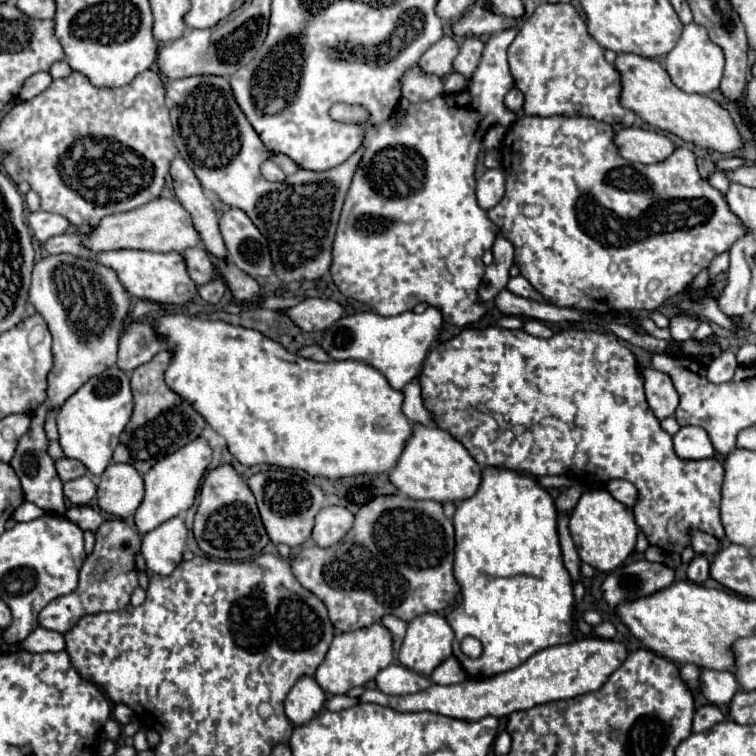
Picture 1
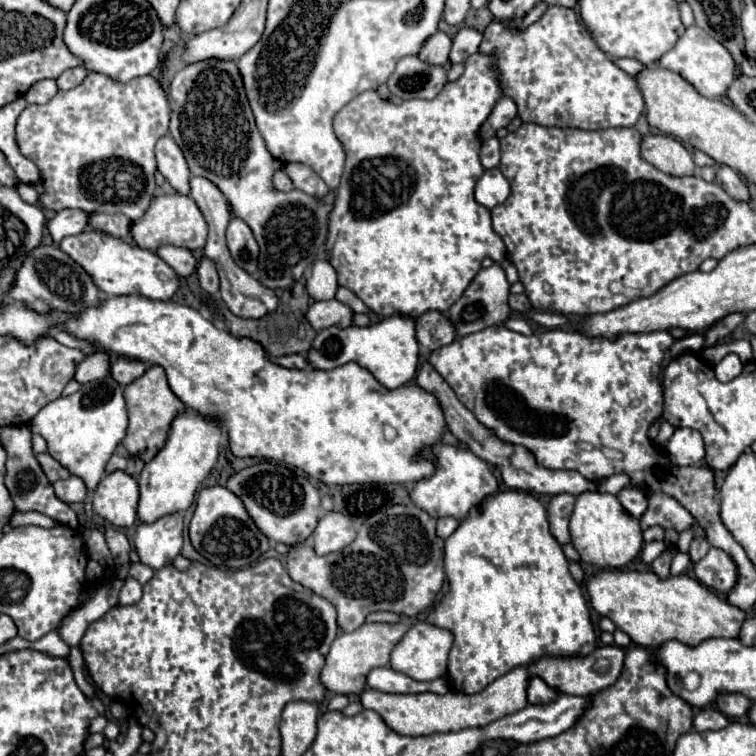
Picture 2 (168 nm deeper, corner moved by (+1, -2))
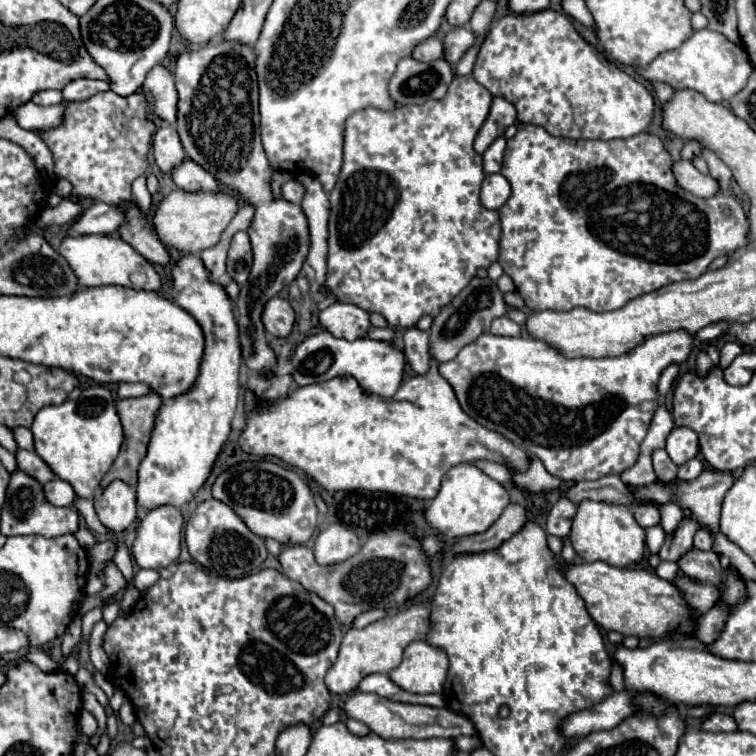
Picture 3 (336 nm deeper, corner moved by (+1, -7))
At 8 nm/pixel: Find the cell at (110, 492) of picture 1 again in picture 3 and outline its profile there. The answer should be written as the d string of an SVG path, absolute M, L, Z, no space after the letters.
M114 480L94 498L94 508L100 522L112 532L128 530L136 518L136 492L122 480Z

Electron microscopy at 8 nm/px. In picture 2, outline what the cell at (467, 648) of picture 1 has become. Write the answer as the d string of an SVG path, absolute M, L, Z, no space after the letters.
M416 621L410 627L410 631L404 635L404 639L392 651L390 667L394 671L400 671L400 673L416 679L416 681L432 681L432 679L446 675L450 647L452 647L452 633L450 631L444 631L440 627L432 627L426 621Z

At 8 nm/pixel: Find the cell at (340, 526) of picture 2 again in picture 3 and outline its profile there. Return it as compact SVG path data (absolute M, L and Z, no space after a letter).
M330 524L316 536L314 556L318 564L344 562L360 550L358 536L342 524Z

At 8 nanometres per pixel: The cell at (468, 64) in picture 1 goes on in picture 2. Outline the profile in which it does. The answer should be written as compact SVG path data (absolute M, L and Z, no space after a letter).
M462 27L458 29L458 33L452 39L452 49L450 49L450 61L452 63L462 63L466 61L470 55L474 55L478 51L478 45L482 41L482 33L470 27Z

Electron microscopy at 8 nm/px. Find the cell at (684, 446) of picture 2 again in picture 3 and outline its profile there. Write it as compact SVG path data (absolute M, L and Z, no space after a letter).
M674 428L666 438L666 452L676 466L686 464L700 452L698 434L690 428Z

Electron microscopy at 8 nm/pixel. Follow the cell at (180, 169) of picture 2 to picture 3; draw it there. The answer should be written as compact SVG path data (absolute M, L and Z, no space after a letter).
M162 126L156 130L152 138L152 150L158 168L166 174L172 174L172 168L184 160L184 150L174 126Z

